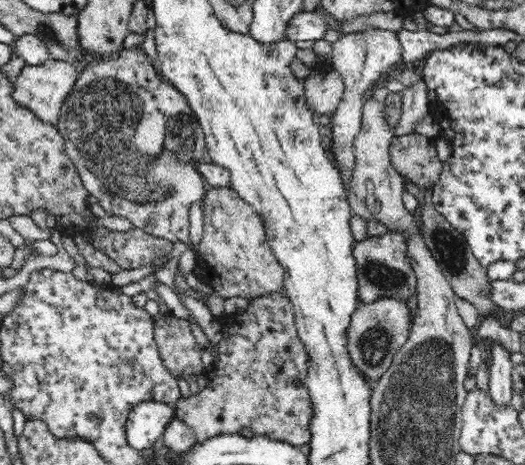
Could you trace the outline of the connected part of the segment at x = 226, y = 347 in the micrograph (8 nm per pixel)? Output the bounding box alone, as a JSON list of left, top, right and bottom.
[173,291,313,446]

